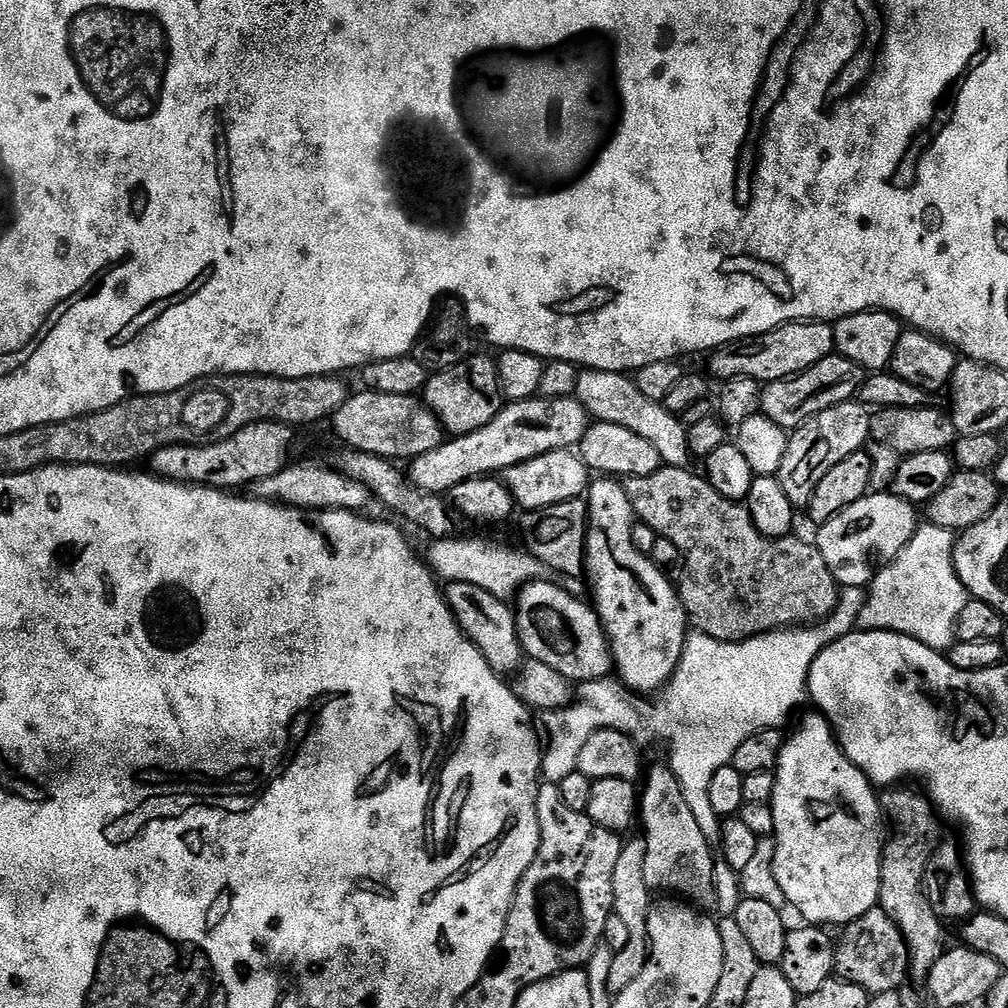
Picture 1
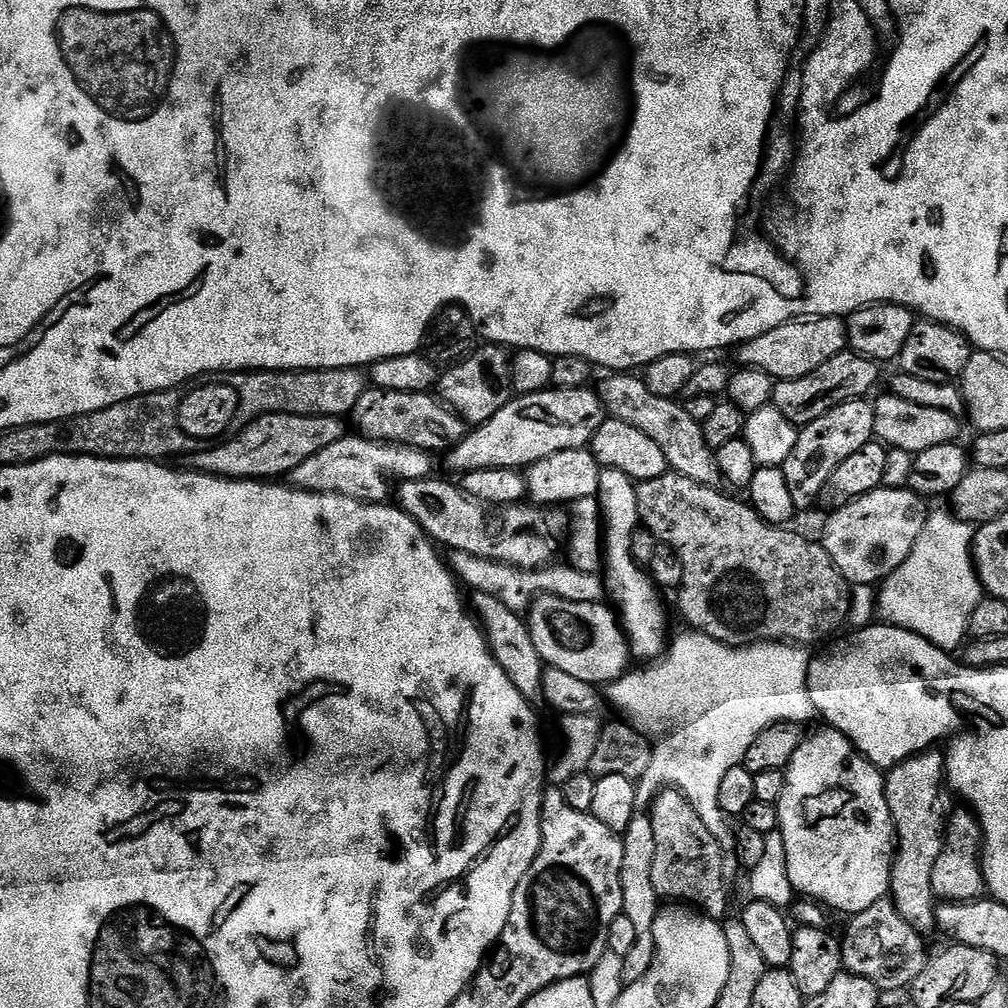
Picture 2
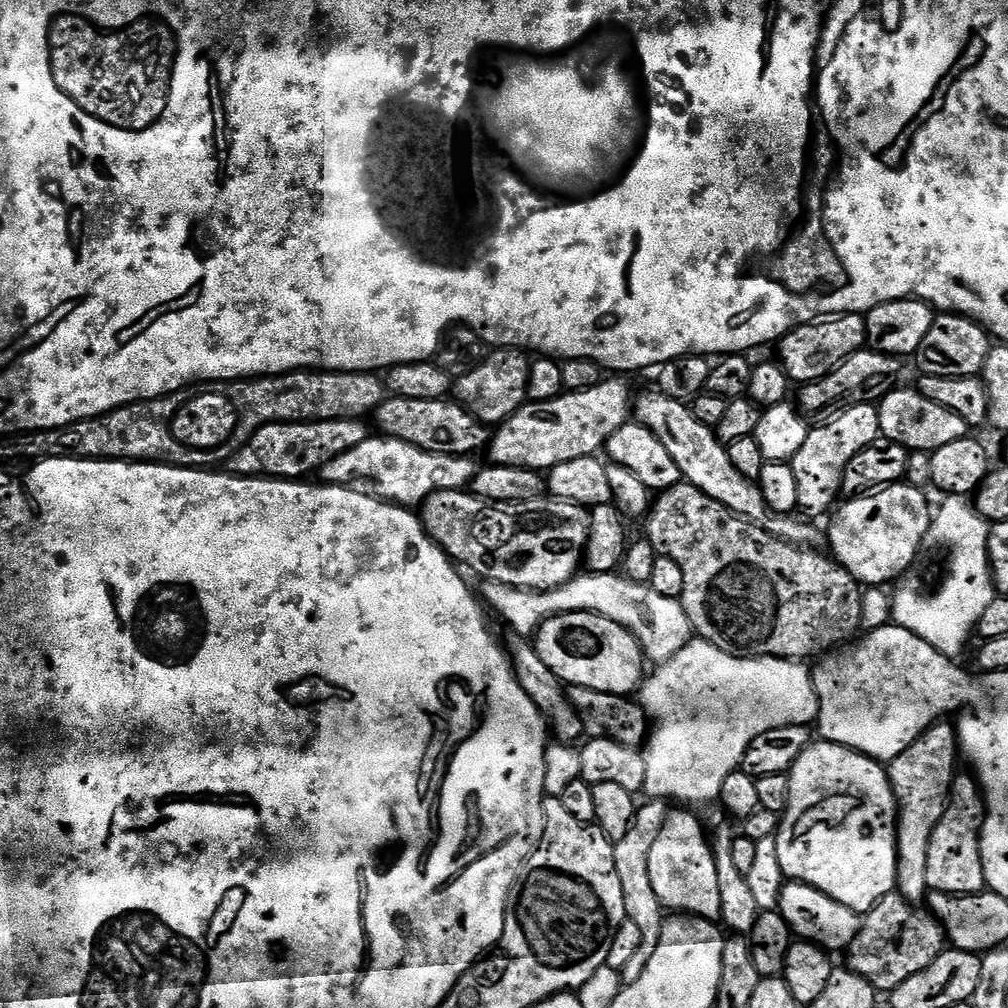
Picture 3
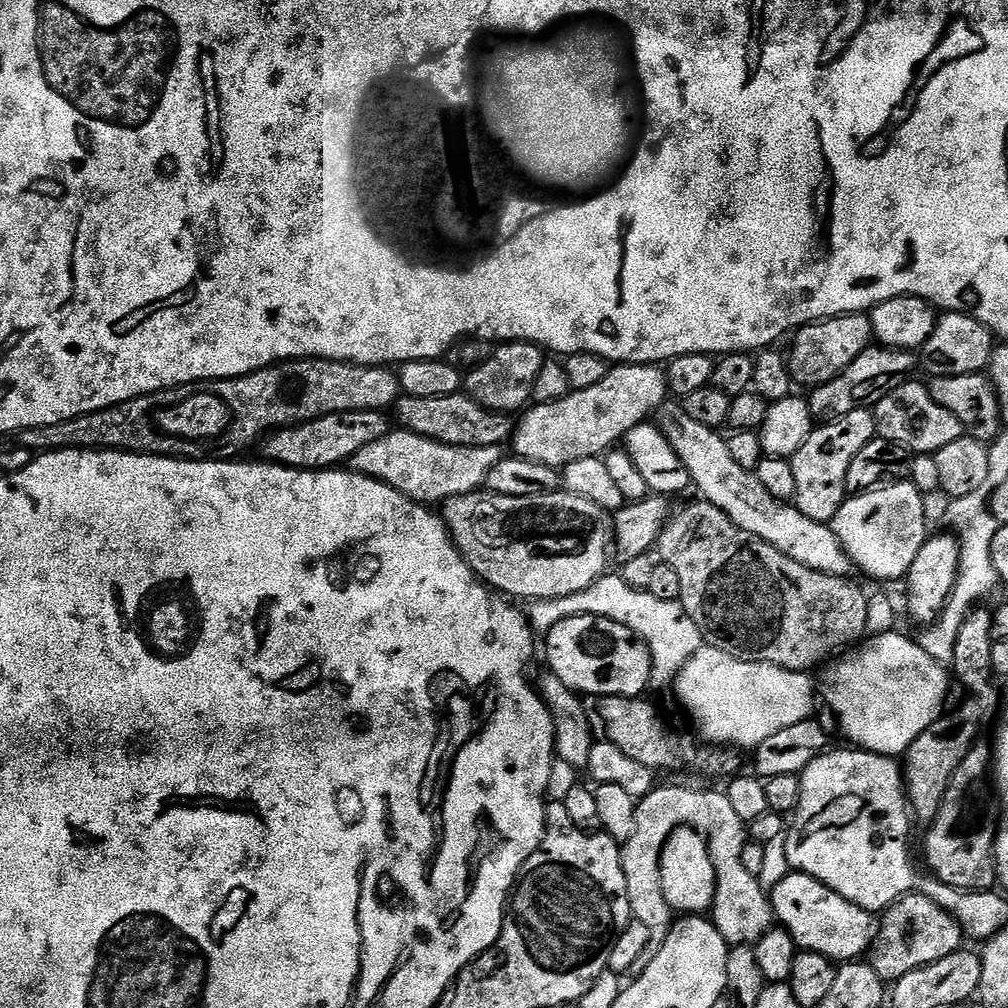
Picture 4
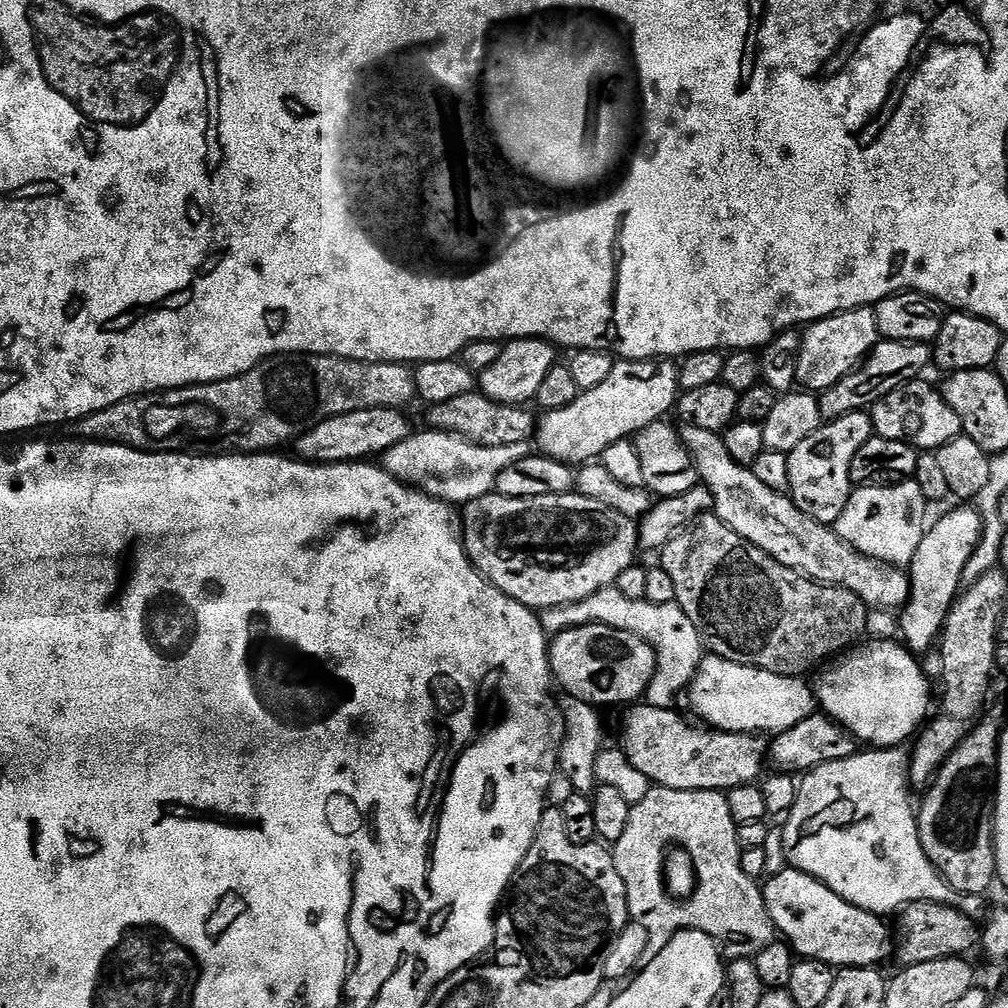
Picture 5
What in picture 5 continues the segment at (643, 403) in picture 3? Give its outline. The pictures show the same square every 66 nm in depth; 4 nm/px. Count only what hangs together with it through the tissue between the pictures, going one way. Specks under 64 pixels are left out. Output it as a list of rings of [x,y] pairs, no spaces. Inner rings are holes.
[[[689,424],[683,425],[679,433],[680,441],[692,454],[699,483],[710,490],[714,515],[730,526],[734,534],[746,538],[746,542],[758,546],[758,550],[766,550],[766,554],[782,562],[782,566],[790,566],[821,584],[835,584],[858,594],[869,609],[900,610],[908,603],[910,576],[903,567],[864,556],[840,539],[829,525],[802,514],[791,495],[775,492],[770,490],[770,486],[758,482],[751,467],[730,458],[730,450],[726,450],[721,433],[698,430],[698,426]]]

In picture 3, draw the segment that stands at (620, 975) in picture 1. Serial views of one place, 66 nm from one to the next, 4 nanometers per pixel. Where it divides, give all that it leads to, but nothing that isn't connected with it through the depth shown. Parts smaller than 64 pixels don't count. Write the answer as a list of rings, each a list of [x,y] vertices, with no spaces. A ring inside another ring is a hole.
[[[660,798],[655,799],[649,804],[641,803],[637,807],[636,817],[630,826],[630,834],[626,834],[626,838],[622,838],[616,844],[618,878],[622,878],[622,894],[626,898],[626,910],[628,911],[627,919],[633,920],[642,933],[642,943],[638,946],[638,951],[622,969],[624,984],[633,984],[638,982],[638,978],[642,978],[642,970],[646,970],[650,958],[654,958],[654,950],[658,950],[660,927],[666,919],[658,894],[654,894],[654,886],[650,882],[650,852],[656,839],[660,837],[666,815],[665,801]]]

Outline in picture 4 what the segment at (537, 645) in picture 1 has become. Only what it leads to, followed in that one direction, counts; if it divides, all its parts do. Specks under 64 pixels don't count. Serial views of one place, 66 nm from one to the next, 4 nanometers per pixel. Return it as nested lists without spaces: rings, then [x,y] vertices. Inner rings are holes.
[[[568,617],[547,633],[546,641],[547,667],[581,697],[640,696],[648,688],[651,651],[639,636],[608,617]]]

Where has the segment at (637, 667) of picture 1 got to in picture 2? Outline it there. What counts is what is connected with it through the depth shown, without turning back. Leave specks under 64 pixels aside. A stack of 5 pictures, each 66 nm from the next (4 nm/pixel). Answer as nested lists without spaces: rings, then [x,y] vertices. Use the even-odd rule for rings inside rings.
[[[601,468],[598,478],[598,499],[600,515],[604,525],[604,563],[602,565],[603,587],[612,595],[611,603],[618,613],[618,619],[628,639],[631,655],[644,662],[656,662],[665,655],[669,643],[668,616],[660,601],[661,589],[647,571],[630,554],[630,542],[634,530],[641,527],[638,514],[637,481],[631,480],[622,470]],[[616,603],[616,604],[615,604]],[[665,643],[665,644],[664,644]]]

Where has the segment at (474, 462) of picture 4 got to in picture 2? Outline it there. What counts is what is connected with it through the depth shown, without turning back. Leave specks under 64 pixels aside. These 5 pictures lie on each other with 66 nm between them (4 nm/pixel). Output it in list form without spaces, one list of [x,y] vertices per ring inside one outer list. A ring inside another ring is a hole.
[[[345,434],[334,446],[326,446],[326,450],[318,450],[318,454],[306,458],[302,466],[290,473],[290,480],[303,492],[329,492],[367,504],[383,504],[390,496],[388,480],[429,479],[433,475],[432,460],[429,453],[405,444],[379,444],[359,434]]]

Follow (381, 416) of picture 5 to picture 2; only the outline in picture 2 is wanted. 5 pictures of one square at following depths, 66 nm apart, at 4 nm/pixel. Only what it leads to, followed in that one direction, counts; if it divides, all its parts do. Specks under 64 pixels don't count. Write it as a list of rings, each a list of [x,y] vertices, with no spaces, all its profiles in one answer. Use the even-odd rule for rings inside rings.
[[[265,412],[253,420],[256,421],[246,425],[233,440],[225,439],[215,446],[205,447],[208,448],[205,452],[197,451],[191,457],[191,467],[208,476],[224,476],[228,480],[268,482],[273,478],[287,477],[295,468],[302,466],[306,458],[318,454],[318,450],[326,450],[326,446],[334,446],[334,442],[338,442],[346,434],[345,421],[338,416],[299,416]]]

